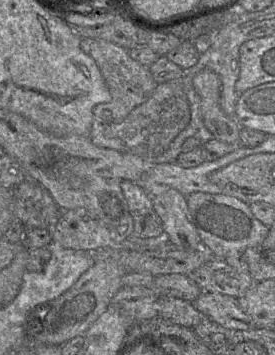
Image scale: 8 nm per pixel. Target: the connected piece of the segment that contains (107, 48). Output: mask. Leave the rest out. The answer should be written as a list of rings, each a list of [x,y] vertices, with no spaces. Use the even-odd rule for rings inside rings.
[[[81,38],[80,47],[97,63],[111,95],[110,102],[101,103],[94,107],[95,120],[108,123],[123,121],[134,108],[146,102],[157,87],[158,83],[152,77],[149,67],[134,60],[130,56],[129,50],[96,38]]]

